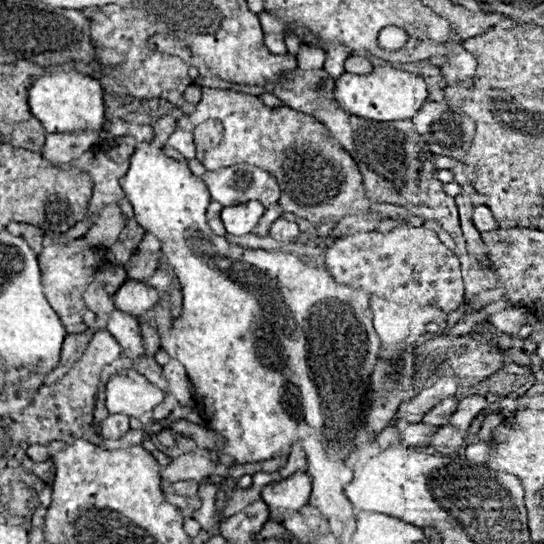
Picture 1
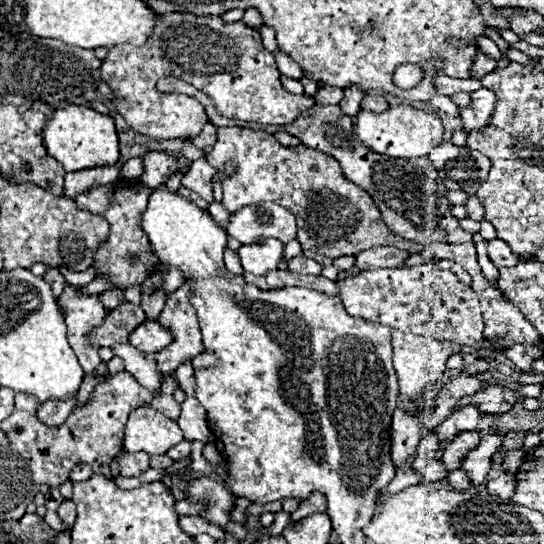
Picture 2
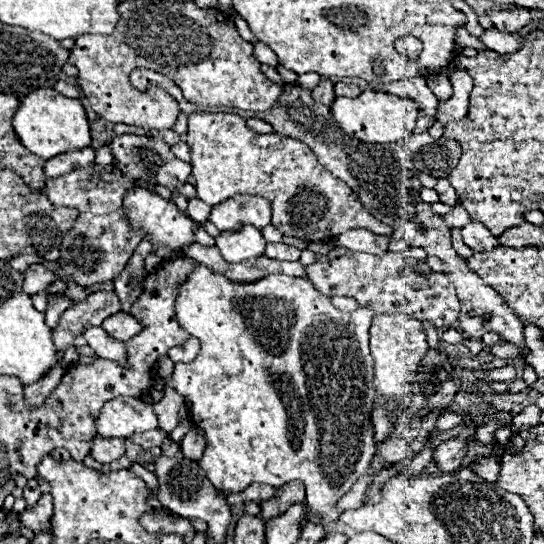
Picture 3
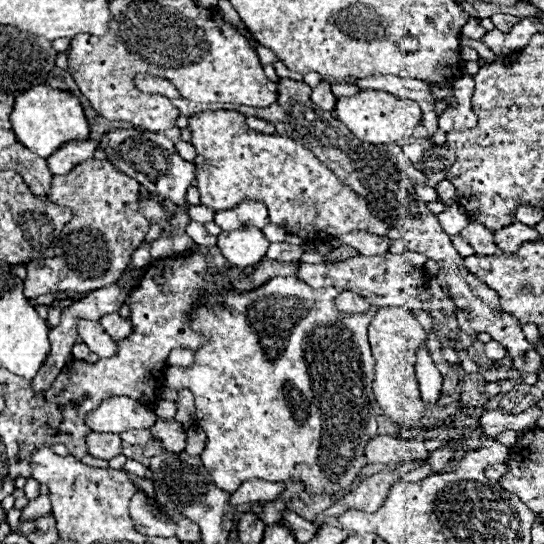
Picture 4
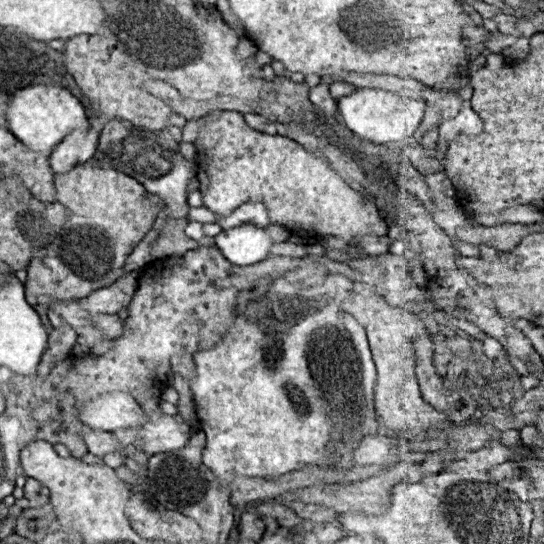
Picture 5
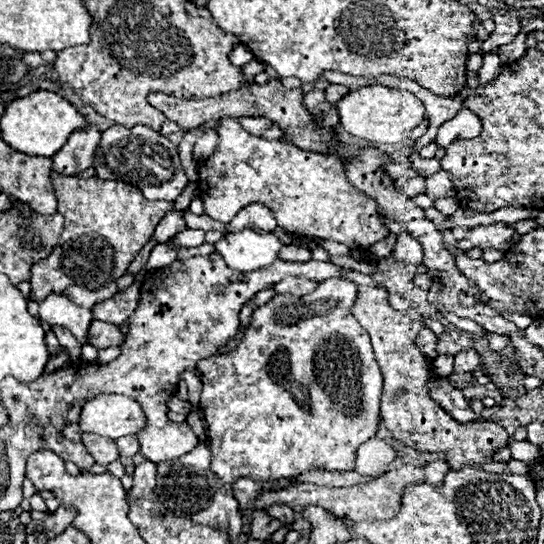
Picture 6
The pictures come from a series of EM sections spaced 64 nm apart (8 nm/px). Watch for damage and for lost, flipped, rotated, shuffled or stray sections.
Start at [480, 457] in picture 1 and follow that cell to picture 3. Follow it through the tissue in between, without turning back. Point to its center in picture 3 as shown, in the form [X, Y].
[489, 468]

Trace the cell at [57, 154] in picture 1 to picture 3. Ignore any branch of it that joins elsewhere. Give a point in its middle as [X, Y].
[80, 159]

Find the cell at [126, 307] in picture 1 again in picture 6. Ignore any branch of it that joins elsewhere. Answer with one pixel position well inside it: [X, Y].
[101, 336]

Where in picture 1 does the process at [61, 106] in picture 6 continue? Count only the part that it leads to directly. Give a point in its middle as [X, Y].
[67, 104]

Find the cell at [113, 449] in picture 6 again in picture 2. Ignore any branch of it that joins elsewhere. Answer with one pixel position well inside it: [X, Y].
[133, 465]

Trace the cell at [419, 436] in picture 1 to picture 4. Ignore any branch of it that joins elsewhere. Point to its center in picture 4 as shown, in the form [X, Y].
[384, 450]

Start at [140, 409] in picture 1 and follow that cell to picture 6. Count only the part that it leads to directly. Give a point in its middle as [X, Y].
[114, 417]

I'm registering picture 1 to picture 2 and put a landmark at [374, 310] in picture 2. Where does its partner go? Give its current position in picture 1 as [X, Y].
[356, 273]

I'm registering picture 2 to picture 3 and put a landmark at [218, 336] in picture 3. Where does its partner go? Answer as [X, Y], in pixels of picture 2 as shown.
[241, 348]

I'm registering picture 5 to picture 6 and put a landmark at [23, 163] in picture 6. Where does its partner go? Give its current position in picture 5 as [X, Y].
[24, 151]

